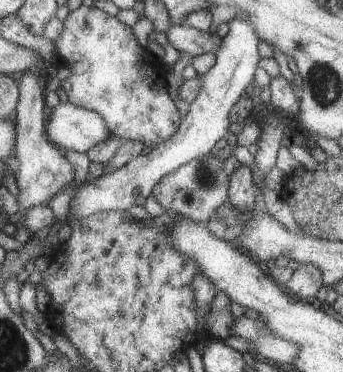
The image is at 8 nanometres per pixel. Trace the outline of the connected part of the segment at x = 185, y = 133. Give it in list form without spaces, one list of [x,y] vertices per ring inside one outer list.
[[[236,18],[231,21],[229,27],[230,30],[226,37],[223,38],[221,48],[216,53],[216,63],[202,75],[200,95],[190,104],[189,111],[183,119],[180,129],[169,140],[153,148],[149,154],[140,154],[136,159],[133,159],[115,172],[103,174],[95,180],[90,178],[85,184],[82,184],[70,201],[67,224],[70,223],[70,217],[72,216],[74,218],[87,218],[98,212],[110,210],[124,212],[130,209],[130,207],[134,207],[134,205],[144,205],[148,201],[148,197],[153,195],[154,188],[161,179],[174,173],[183,165],[207,156],[214,147],[216,148],[216,143],[220,139],[225,139],[229,135],[230,125],[233,122],[231,120],[232,108],[241,98],[240,94],[243,93],[244,88],[247,85],[252,85],[253,75],[257,67],[256,64],[261,59],[256,52],[256,47],[258,47],[260,40],[253,32],[252,26],[240,18]]]

